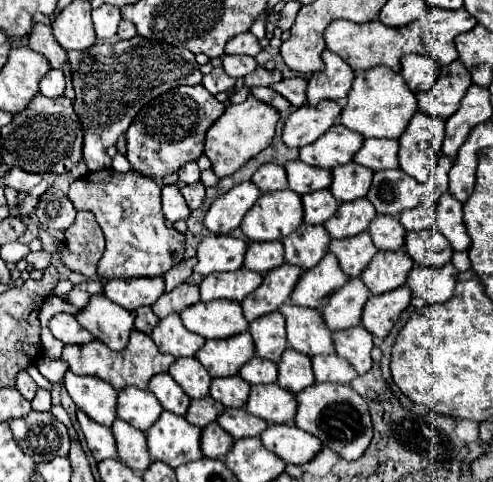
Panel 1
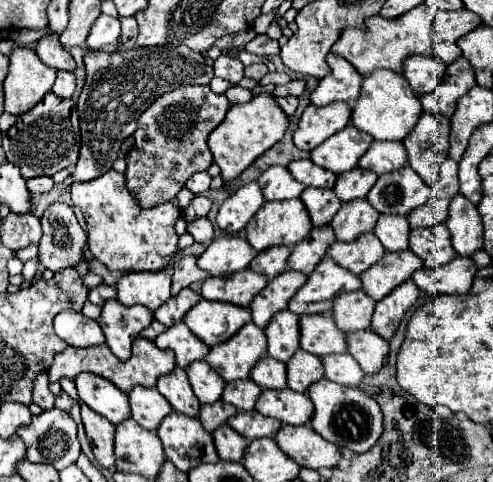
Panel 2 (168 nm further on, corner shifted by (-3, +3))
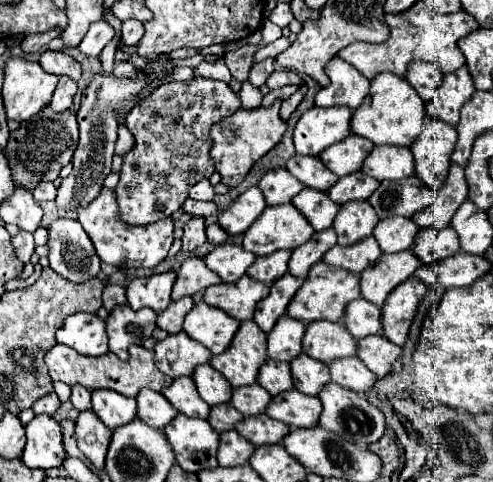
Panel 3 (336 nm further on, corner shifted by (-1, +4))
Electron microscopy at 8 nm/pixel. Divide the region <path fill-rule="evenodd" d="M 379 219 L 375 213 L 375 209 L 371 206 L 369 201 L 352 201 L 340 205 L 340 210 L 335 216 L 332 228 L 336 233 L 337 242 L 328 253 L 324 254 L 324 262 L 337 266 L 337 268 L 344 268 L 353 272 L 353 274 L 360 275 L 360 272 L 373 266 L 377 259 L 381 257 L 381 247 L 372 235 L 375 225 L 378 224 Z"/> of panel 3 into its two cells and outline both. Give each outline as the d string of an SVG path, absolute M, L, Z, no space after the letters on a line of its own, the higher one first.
M352 201L340 205L332 225L336 233L336 244L350 246L360 242L372 235L379 219L369 201Z
M373 235L366 236L360 242L350 244L350 246L341 246L336 244L328 253L324 254L324 262L337 266L337 268L344 268L353 272L353 274L360 275L360 272L373 266L377 259L381 257L381 247Z

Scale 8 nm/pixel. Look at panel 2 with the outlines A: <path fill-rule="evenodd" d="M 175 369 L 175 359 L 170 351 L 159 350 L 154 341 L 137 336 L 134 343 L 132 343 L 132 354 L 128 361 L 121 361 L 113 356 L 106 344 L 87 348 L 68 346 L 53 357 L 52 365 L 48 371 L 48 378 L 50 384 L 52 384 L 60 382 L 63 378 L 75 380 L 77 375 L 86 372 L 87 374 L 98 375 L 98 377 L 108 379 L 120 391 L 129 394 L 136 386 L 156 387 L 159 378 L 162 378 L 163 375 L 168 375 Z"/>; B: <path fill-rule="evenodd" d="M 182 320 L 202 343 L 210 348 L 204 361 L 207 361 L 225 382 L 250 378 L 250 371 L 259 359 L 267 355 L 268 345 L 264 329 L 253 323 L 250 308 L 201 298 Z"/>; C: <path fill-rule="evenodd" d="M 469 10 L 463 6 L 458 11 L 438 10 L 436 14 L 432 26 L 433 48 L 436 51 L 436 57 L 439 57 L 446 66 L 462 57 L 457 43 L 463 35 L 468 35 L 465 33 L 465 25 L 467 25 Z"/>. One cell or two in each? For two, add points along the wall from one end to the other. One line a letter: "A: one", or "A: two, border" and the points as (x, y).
A: one
B: two, border (252, 320), (249, 320), (222, 343), (209, 347)
C: one

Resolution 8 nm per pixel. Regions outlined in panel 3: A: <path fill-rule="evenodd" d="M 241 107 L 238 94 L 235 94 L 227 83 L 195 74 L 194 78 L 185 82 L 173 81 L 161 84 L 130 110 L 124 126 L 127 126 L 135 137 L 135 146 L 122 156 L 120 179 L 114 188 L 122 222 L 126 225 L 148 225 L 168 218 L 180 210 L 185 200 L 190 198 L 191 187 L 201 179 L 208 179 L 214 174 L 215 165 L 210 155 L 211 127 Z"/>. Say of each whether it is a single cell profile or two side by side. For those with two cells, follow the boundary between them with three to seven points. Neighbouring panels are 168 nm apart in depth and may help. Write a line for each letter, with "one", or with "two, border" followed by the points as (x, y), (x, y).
A: one

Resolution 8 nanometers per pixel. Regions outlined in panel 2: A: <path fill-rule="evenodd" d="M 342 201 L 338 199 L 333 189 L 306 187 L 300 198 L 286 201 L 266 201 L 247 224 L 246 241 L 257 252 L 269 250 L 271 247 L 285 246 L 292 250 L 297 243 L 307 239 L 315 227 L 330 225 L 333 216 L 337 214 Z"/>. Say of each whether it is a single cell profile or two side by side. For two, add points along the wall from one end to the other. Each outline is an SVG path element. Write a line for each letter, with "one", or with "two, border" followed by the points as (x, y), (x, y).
A: two, border (300, 198), (299, 200), (306, 208), (313, 228)

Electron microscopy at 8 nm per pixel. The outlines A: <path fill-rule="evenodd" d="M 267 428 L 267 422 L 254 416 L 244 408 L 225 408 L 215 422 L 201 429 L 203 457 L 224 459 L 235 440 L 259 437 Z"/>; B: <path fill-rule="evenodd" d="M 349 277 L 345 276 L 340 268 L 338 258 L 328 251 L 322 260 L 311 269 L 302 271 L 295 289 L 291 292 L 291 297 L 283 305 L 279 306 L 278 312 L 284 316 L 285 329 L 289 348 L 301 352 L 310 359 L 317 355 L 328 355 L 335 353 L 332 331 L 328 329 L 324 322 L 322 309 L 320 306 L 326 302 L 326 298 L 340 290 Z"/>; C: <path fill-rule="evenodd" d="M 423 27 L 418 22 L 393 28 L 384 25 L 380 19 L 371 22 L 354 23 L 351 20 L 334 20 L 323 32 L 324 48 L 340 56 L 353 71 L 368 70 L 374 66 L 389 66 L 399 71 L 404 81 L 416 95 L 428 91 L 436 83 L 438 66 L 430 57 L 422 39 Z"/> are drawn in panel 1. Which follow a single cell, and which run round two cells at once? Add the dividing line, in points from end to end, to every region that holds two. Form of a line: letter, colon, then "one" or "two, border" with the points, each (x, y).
A: two, border (215, 420), (225, 430), (235, 439)
B: two, border (287, 300), (296, 305), (321, 310)
C: two, border (428, 55), (414, 52), (406, 53), (400, 59), (400, 71)

